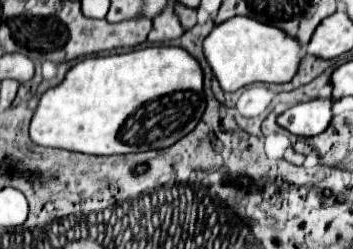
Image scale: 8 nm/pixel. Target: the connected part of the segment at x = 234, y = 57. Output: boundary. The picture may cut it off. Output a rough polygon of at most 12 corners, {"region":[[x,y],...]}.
{"region":[[249,17],[203,39],[223,91],[291,81],[297,39]]}

